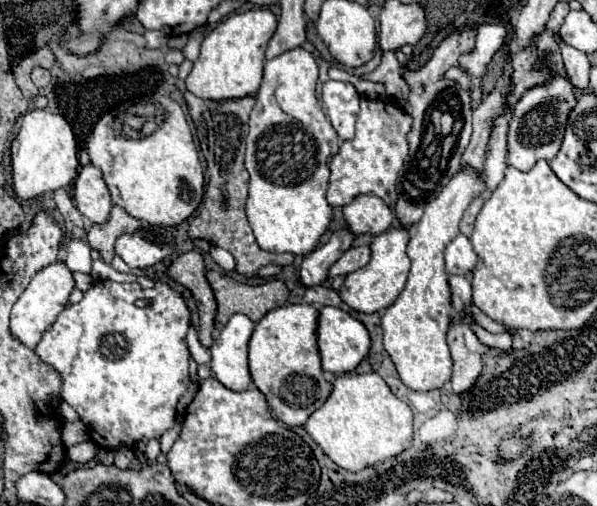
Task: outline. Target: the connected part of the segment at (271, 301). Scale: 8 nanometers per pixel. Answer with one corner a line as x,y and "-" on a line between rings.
208,271
206,279
210,281
210,287
214,289
214,297
218,301
218,313
216,313
216,323
214,323
216,331
220,331
228,323
230,315
234,315
234,313
242,313
242,315
250,317
254,323
258,323
268,311
274,311
274,309
286,305
286,301
288,301
288,289
278,279
270,279
264,283
258,283
258,285
248,285
248,283
232,279
228,273
218,273
218,271

